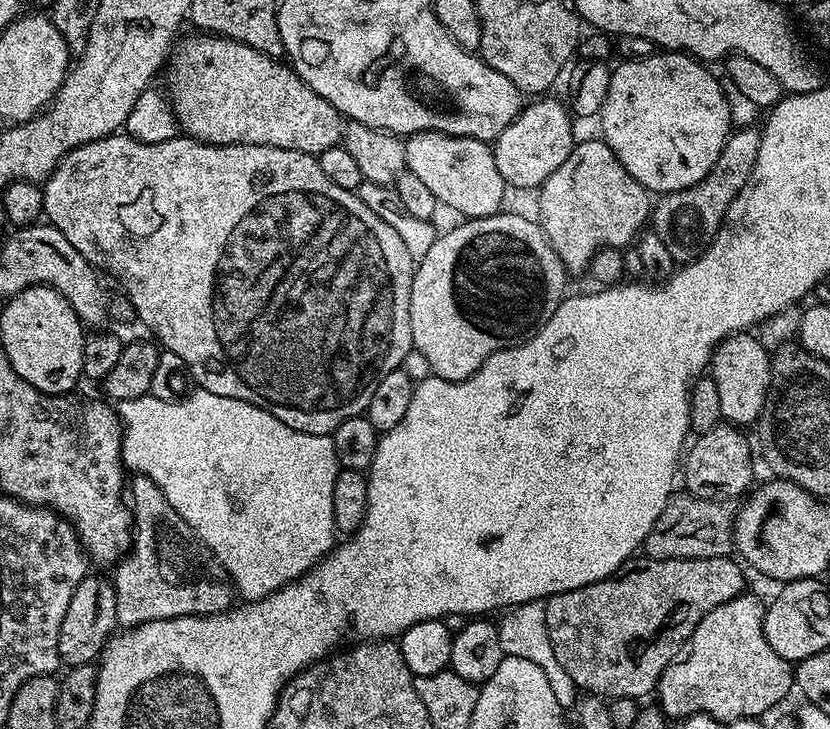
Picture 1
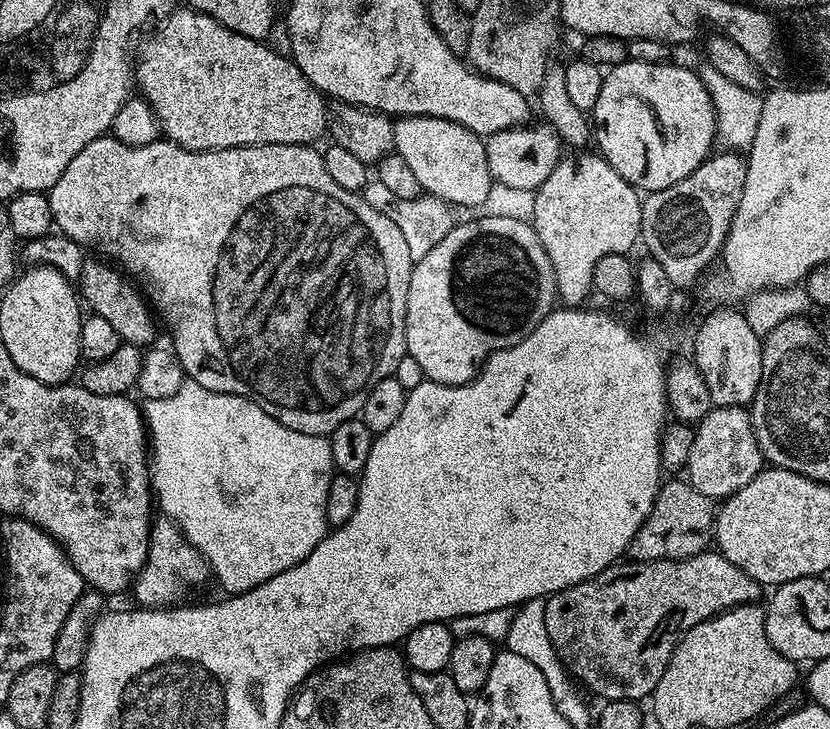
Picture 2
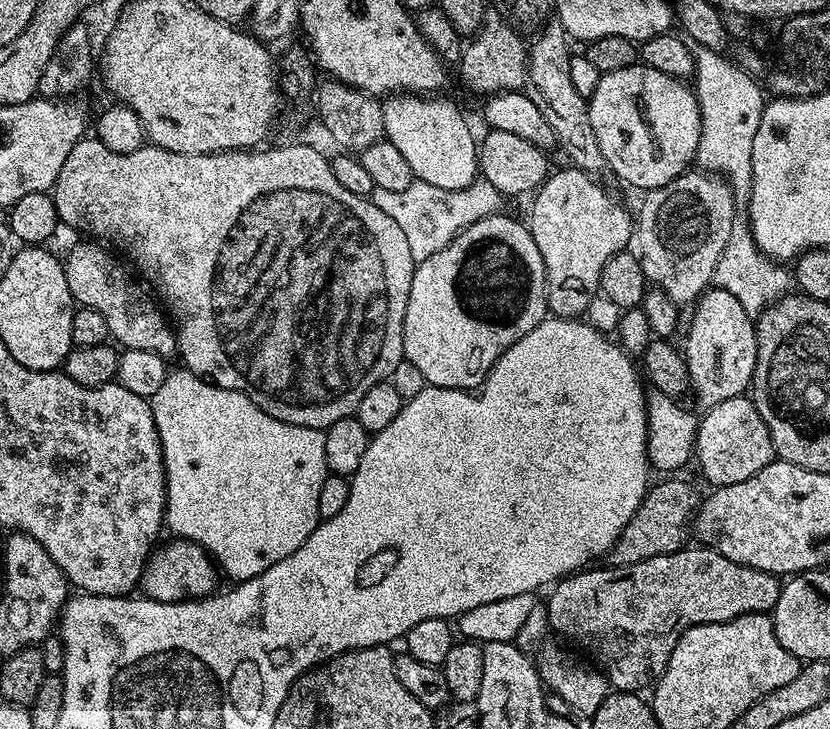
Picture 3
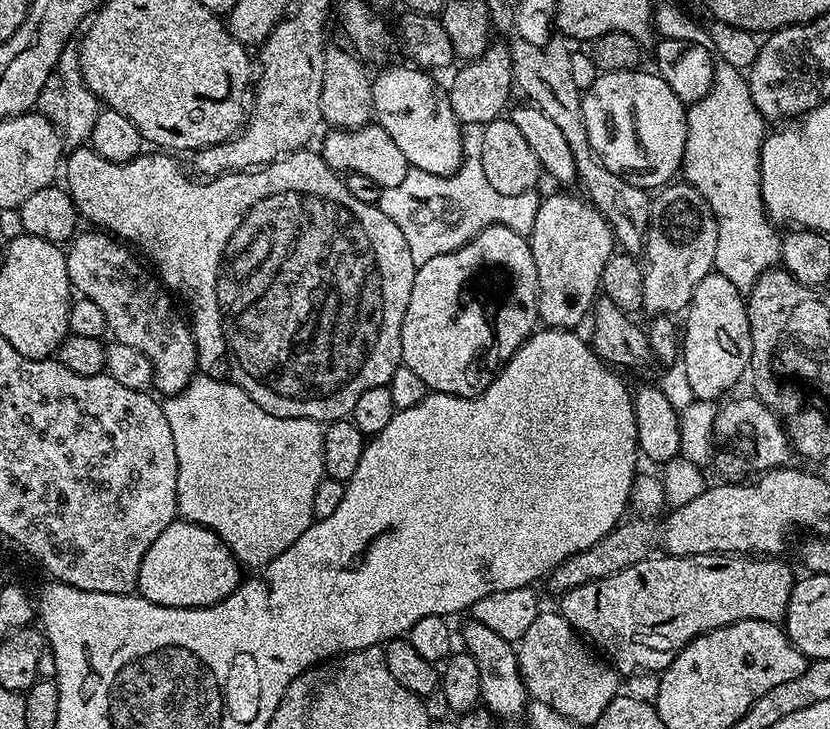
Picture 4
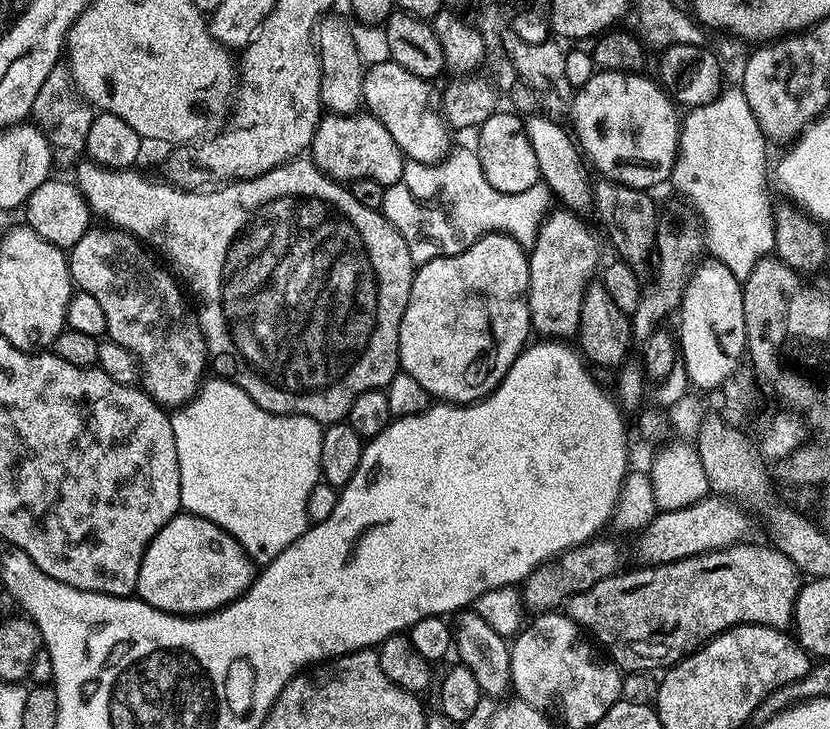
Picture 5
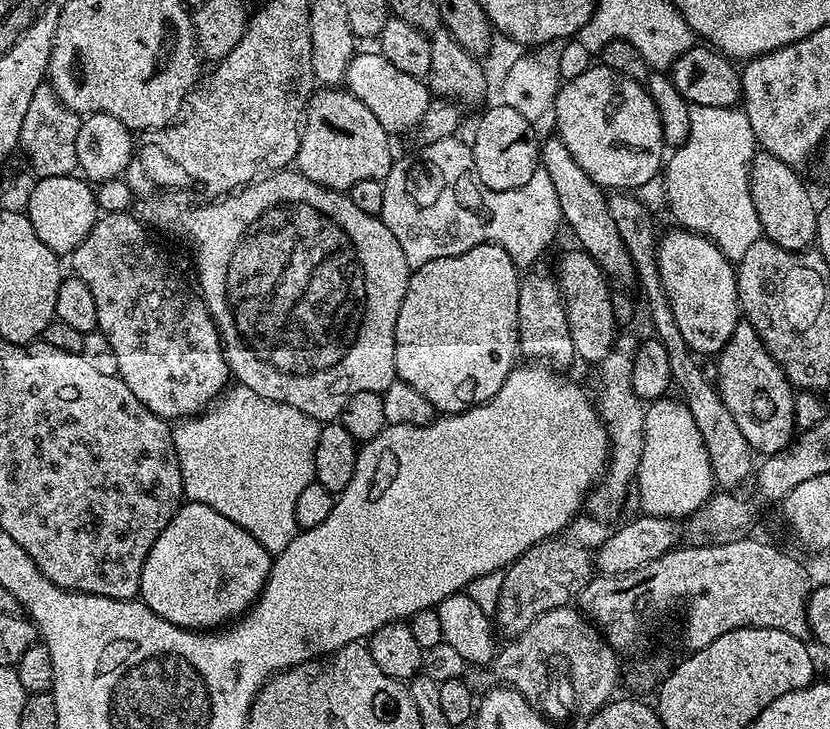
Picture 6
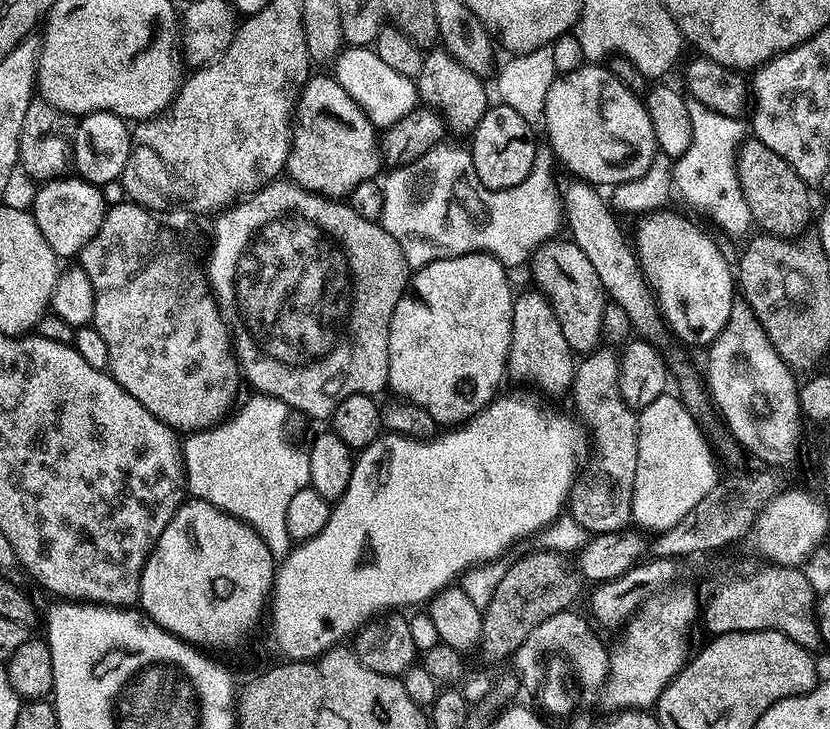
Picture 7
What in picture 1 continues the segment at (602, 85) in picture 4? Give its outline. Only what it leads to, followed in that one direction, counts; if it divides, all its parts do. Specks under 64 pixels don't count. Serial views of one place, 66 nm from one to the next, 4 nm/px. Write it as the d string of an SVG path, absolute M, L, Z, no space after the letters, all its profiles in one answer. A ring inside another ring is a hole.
M660 50L641 60L625 60L617 63L617 65L612 68L610 90L606 94L606 102L600 111L598 123L600 123L599 135L608 143L610 150L614 150L618 162L622 162L622 166L626 166L629 174L652 194L686 190L690 186L702 182L702 178L706 178L706 174L710 174L714 162L718 162L718 156L722 154L722 146L728 141L728 137L734 128L732 115L730 114L730 106L728 105L728 92L726 91L725 85L723 83L720 85L719 82L716 81L715 74L708 69L711 67L705 66L701 61L697 60L696 57L689 56L687 52Z

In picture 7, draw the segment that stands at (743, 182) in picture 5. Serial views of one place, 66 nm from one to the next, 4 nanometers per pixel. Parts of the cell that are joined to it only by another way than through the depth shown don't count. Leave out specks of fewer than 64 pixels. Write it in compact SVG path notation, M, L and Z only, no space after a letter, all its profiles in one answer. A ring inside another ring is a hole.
M689 99L688 106L693 138L689 149L673 163L675 191L686 203L705 212L722 231L740 236L754 224L750 206L746 206L746 198L736 174L738 147L746 134L745 125L743 128L737 117L718 114L697 100Z

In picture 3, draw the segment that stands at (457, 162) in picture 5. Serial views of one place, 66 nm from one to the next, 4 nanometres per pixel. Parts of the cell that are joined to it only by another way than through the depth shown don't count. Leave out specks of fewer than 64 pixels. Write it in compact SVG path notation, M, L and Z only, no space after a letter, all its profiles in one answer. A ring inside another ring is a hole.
M477 178L469 188L462 190L444 190L442 186L430 186L425 180L413 179L406 190L382 190L377 187L370 199L378 210L382 210L382 214L398 222L402 234L406 234L410 254L419 262L438 254L438 250L446 247L461 229L487 216L497 215L501 211L502 193L483 178Z

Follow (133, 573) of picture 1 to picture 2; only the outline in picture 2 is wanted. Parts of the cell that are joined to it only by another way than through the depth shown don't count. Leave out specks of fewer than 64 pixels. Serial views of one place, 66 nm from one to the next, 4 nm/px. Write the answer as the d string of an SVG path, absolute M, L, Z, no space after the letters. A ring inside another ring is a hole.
M167 518L153 519L152 529L148 532L148 557L142 570L134 581L135 603L142 608L167 608L187 601L191 592L196 592L204 583L210 580L208 559L199 552L194 545L181 534L177 524Z

